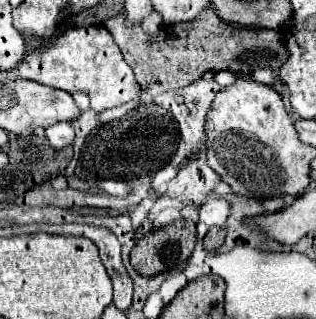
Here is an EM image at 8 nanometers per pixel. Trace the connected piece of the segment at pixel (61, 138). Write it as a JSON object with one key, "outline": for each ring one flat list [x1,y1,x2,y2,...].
{"outline":[[66,121,48,127,48,129,46,129,46,135,48,135,50,145,52,145,54,149,64,149,64,147,68,147,68,145,74,141,74,129,72,129,72,125,66,123]]}

